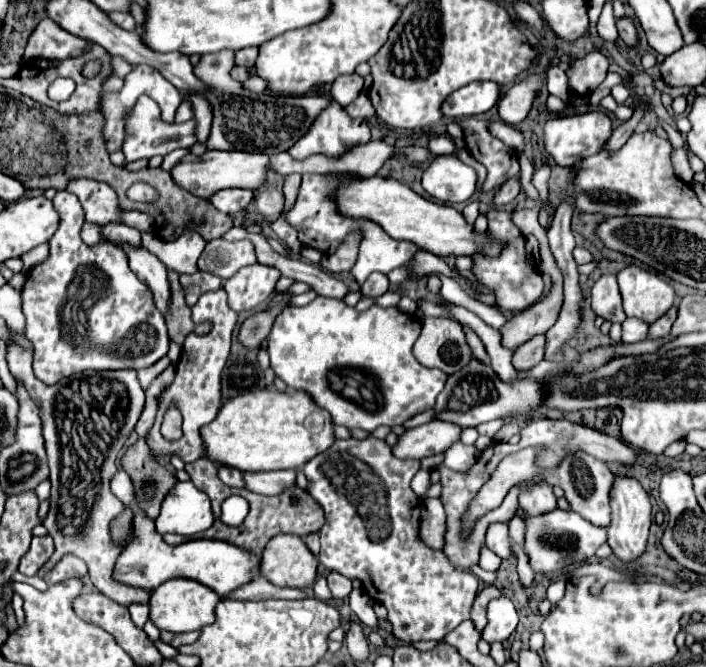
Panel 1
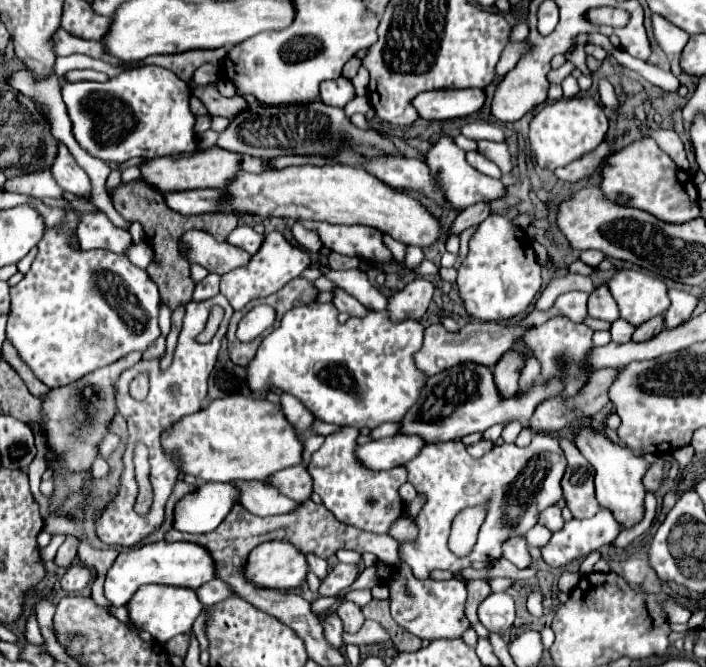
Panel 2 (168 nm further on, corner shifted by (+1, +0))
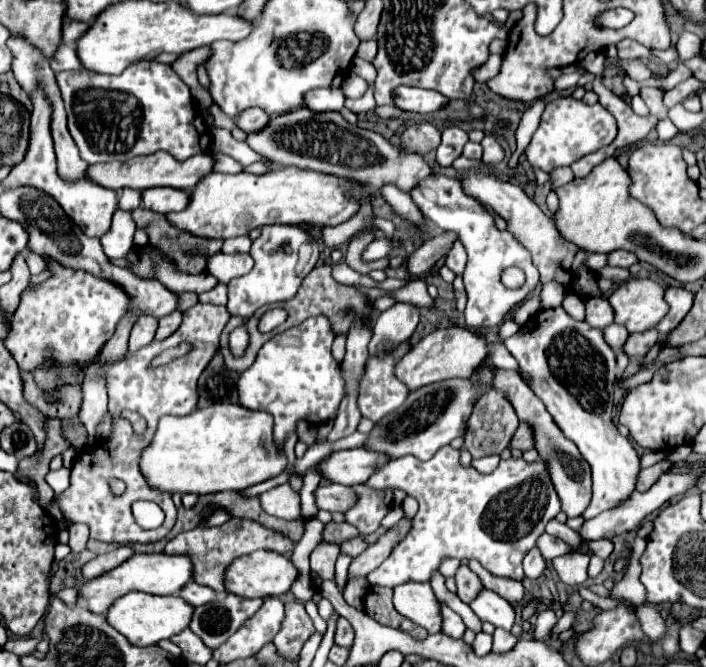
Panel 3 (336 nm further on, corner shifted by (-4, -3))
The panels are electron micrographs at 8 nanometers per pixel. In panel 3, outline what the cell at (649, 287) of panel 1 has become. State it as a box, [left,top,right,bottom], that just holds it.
[609,279,669,333]

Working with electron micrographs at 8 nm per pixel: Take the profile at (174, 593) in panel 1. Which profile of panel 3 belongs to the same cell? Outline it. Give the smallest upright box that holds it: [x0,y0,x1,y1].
[105,591,193,647]

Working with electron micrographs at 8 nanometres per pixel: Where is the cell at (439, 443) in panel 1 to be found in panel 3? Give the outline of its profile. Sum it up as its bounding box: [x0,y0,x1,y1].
[315,447,387,485]

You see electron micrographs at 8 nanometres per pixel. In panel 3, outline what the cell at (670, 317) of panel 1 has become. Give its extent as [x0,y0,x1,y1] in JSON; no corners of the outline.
[623,329,659,357]

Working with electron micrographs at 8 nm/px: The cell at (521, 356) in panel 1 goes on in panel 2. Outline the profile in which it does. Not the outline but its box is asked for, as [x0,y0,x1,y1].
[494,350,526,398]

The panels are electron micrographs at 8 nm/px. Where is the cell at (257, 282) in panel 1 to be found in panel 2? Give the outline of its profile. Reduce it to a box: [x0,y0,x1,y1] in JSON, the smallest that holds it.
[220,232,310,310]

